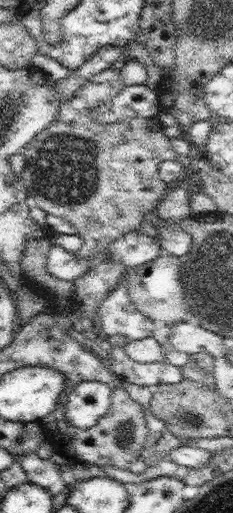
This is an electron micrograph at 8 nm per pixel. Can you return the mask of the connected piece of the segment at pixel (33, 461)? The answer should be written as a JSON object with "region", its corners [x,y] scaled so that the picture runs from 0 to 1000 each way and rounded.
{"region":[[[150,879],[146,883],[94,885],[77,899],[129,942],[202,953],[227,967],[283,955],[258,908],[223,895],[189,897],[163,891]]]}

